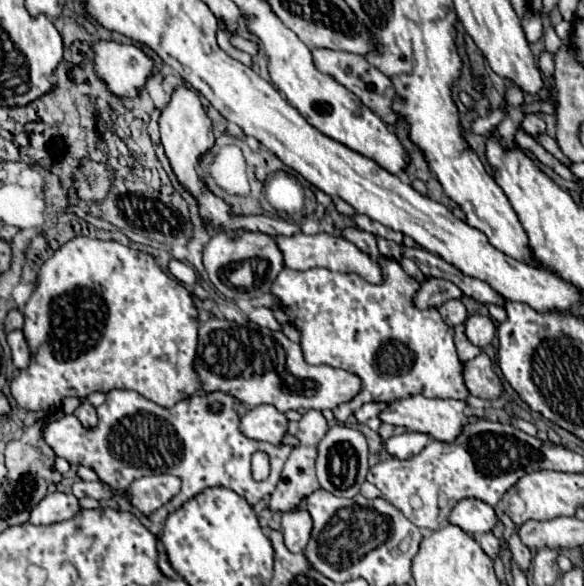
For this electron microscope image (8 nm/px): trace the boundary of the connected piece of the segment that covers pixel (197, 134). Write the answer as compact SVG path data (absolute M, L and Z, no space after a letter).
M185 85L175 87L175 91L173 91L173 95L171 95L171 101L167 103L167 107L165 107L165 109L161 111L161 115L159 115L159 131L161 131L161 145L165 147L165 155L169 157L171 167L173 167L177 179L185 185L187 191L191 191L191 193L197 197L201 215L203 215L207 221L223 227L225 231L229 231L229 229L239 229L239 227L247 227L249 231L263 231L263 233L273 235L273 237L277 237L277 235L289 237L289 235L301 233L301 227L299 227L299 225L287 223L287 221L283 221L283 219L271 219L271 217L267 217L267 215L231 217L227 203L225 203L223 199L215 197L215 195L203 185L203 181L199 179L195 167L197 167L199 155L201 155L203 151L207 151L209 147L213 147L215 137L213 137L213 131L211 131L211 119L207 117L205 109L203 109L203 105L201 105L201 99L199 99L199 95L197 95L193 89L187 89Z

